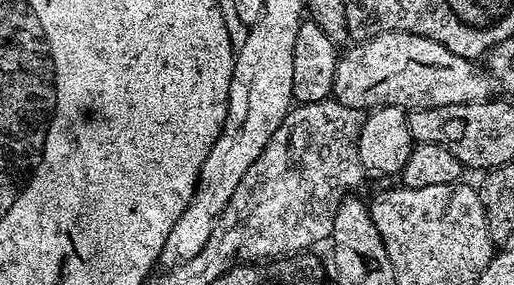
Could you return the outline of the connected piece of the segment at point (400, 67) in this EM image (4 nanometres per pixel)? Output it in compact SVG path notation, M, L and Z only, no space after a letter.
M390 30L360 41L352 50L342 51L335 73L333 97L336 102L360 112L370 112L381 106L401 106L410 112L421 108L445 108L449 104L490 102L496 97L495 90L497 83L490 70L472 59L449 52L449 48L445 48L445 44L437 44L437 40L404 30Z

